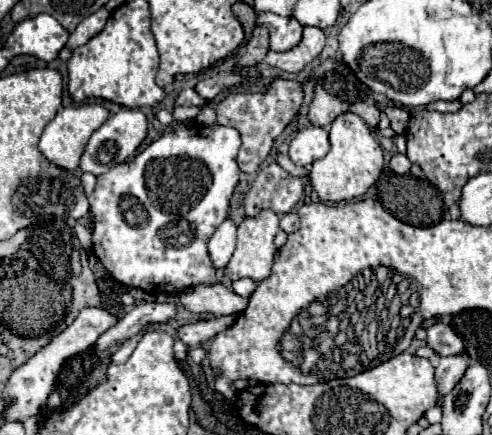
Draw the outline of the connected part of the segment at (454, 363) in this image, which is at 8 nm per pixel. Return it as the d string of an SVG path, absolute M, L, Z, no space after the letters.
M466 350L462 354L454 356L442 356L436 366L436 382L440 384L440 394L448 394L464 376L468 368L468 354Z

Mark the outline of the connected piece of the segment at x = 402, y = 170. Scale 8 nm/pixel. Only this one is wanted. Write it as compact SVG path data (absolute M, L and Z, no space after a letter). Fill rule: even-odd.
M394 154L392 156L392 160L390 160L390 168L396 172L396 174L400 174L400 176L404 176L404 174L408 174L410 172L410 160L404 156L404 154Z

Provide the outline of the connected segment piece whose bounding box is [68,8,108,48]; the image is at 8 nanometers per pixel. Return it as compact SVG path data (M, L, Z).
M100 8L100 10L94 12L92 16L84 18L84 20L76 26L76 30L70 34L68 46L70 46L70 48L84 46L88 40L92 40L96 34L102 32L106 20L108 20L108 10L106 10L106 8Z

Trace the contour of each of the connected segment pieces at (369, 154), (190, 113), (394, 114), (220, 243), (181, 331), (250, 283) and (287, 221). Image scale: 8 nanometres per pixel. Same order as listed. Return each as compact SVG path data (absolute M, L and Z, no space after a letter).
M352 112L340 114L330 126L330 146L330 152L324 158L316 160L310 170L312 188L318 192L320 200L342 202L364 196L366 190L378 180L384 168L382 148L370 134L368 124Z
M176 106L172 116L176 122L186 122L186 120L194 120L198 116L200 108L192 108L192 106Z
M384 106L382 112L386 112L386 116L390 118L390 126L396 134L404 134L406 126L408 126L408 120L410 120L410 112L404 108L404 106Z
M226 218L208 240L208 252L214 268L226 268L236 246L236 226Z
M216 316L208 320L200 320L194 324L184 324L176 328L176 338L182 340L186 346L198 346L210 338L214 338L218 332L228 328L236 316Z
M240 278L240 280L236 280L236 282L232 284L232 288L234 288L234 292L236 292L238 296L248 298L248 296L254 292L256 282L254 282L254 280L250 280L250 278Z
M288 212L288 214L282 214L280 216L280 228L290 234L290 232L296 232L296 228L300 226L300 218L296 212Z

